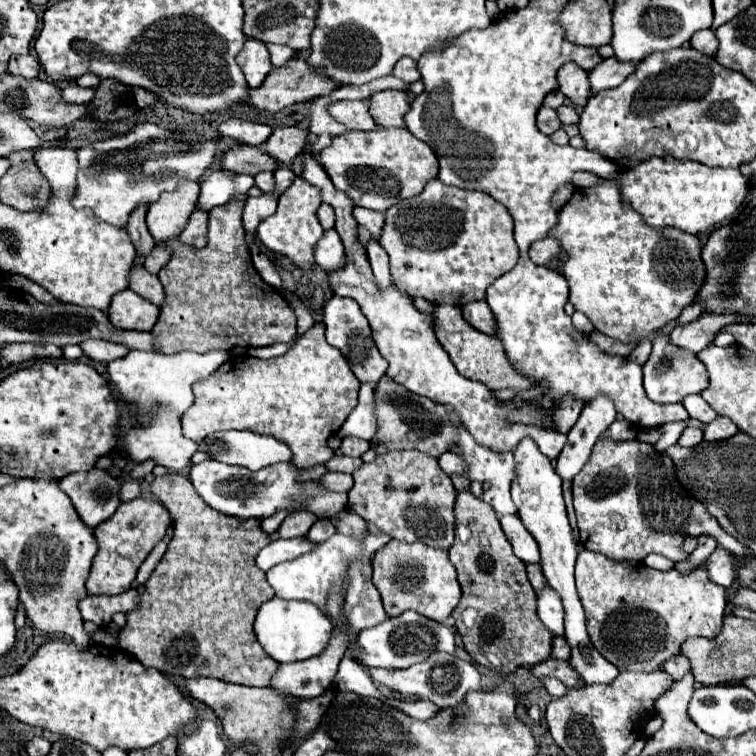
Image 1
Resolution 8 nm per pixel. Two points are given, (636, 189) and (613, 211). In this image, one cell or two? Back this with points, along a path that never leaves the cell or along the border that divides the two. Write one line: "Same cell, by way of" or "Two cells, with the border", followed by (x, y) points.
Two cells, with the border (617, 178), (619, 194), (621, 194), (623, 204), (627, 205), (628, 209), (639, 213), (643, 222), (653, 230), (665, 230), (665, 228), (673, 230)

